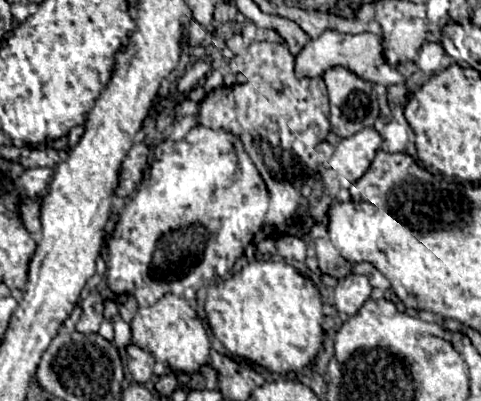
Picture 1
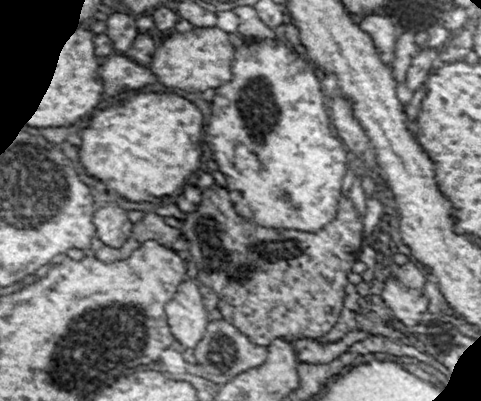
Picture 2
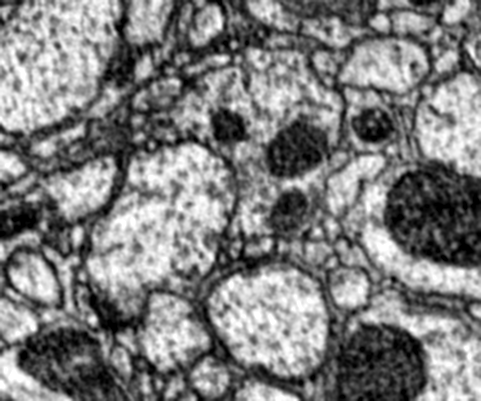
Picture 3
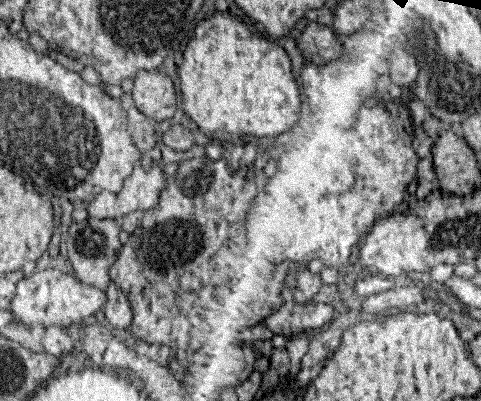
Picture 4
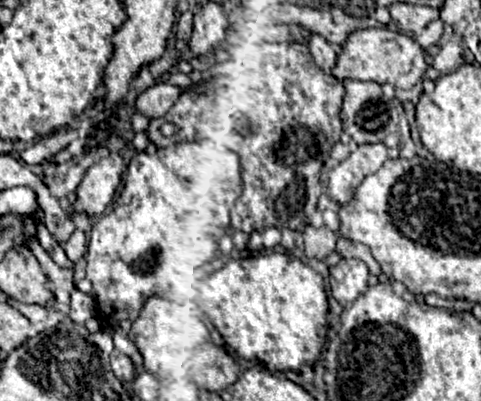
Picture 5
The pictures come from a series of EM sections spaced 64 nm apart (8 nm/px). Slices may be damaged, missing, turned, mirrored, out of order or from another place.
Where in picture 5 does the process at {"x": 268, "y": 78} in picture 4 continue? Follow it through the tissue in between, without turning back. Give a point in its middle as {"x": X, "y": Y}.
{"x": 272, "y": 309}

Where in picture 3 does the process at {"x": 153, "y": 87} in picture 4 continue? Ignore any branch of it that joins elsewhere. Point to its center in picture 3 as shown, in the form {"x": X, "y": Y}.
{"x": 349, "y": 287}

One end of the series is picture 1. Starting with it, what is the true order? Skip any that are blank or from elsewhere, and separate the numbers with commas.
1, 2, 5, 3, 4

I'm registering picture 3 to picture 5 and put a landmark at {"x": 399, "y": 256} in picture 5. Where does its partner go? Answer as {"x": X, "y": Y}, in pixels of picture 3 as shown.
{"x": 398, "y": 262}

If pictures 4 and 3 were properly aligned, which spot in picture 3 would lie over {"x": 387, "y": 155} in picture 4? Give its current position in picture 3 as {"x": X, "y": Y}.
{"x": 112, "y": 275}

